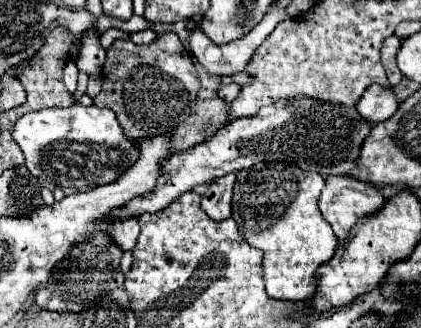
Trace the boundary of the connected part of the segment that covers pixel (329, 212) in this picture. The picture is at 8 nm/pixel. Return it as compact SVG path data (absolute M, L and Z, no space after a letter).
M328 176L318 204L338 240L344 242L350 228L360 218L378 212L386 200L372 184L364 184L350 176Z

